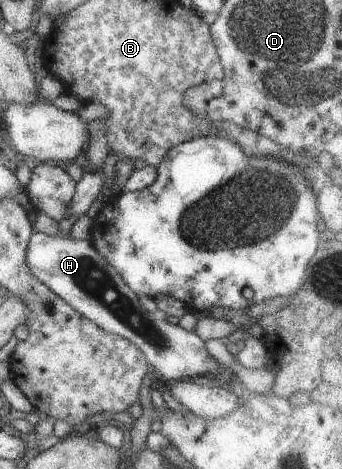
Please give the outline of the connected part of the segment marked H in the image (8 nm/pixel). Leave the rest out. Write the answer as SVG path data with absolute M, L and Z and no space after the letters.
M32 233L25 256L29 272L60 296L89 320L111 334L130 340L141 349L148 364L152 364L158 377L166 384L181 380L200 380L209 384L217 382L229 388L237 381L231 370L227 370L207 352L206 341L197 334L179 325L173 325L163 315L153 315L139 302L139 297L121 280L116 270L95 250L93 242L57 238L45 233Z

